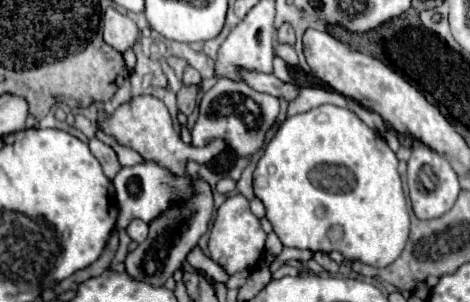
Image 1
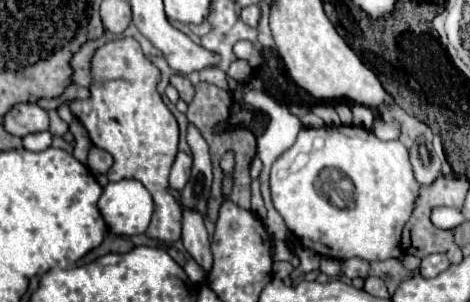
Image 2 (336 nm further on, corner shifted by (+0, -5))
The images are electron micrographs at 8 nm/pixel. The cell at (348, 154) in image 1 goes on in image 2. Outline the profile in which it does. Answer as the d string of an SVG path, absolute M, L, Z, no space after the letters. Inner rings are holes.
M330 125L330 127L304 127L296 139L296 143L286 149L272 165L270 169L270 193L272 193L272 203L274 209L284 217L288 229L302 241L302 245L322 257L332 257L332 259L350 259L350 257L362 257L366 261L380 261L380 259L390 259L390 257L400 257L402 249L400 249L400 237L402 237L402 229L408 221L408 217L414 209L414 201L418 197L418 189L420 183L414 179L414 171L412 165L408 161L408 149L400 143L400 141L382 141L378 139L370 129L364 127L350 127L350 125Z

